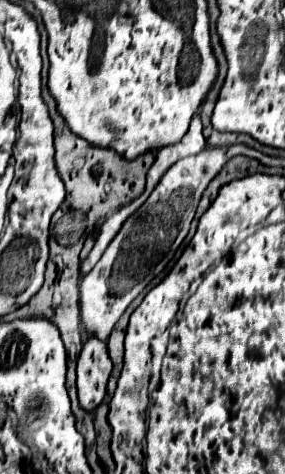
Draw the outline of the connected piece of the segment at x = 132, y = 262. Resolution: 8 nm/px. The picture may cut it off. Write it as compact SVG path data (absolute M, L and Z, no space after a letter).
M246 145L206 147L198 155L180 159L164 173L164 177L160 179L152 195L146 199L146 203L124 221L122 229L108 245L102 259L80 281L80 319L86 333L96 333L104 341L108 339L112 327L126 311L126 307L176 255L176 251L188 235L190 223L196 213L196 205L204 189L218 175L224 163L236 155L248 155L252 159L262 161L262 153Z

